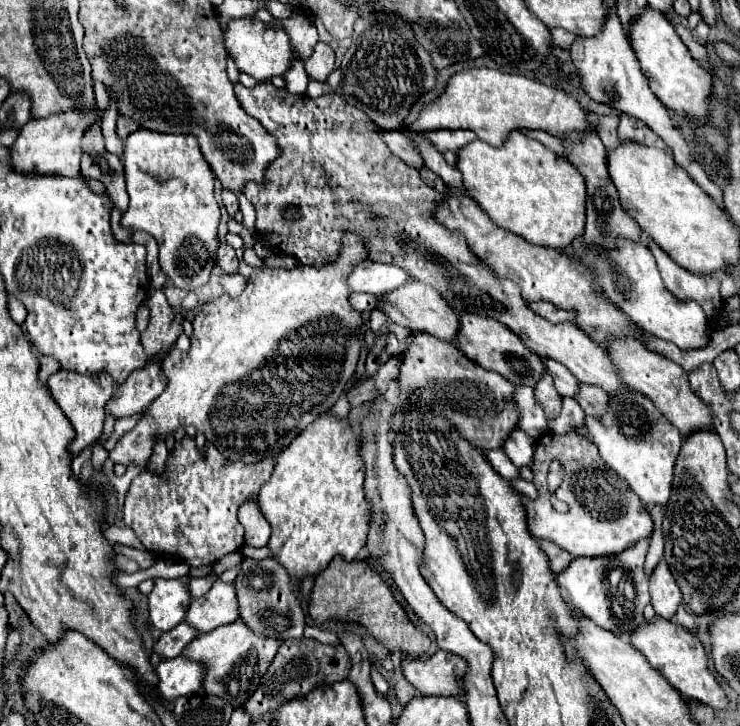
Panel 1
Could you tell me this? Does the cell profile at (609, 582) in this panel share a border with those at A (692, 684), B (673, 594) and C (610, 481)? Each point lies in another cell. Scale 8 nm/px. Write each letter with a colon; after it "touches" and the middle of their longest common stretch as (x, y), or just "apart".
A: touches (635, 629)
B: touches (648, 591)
C: touches (613, 554)

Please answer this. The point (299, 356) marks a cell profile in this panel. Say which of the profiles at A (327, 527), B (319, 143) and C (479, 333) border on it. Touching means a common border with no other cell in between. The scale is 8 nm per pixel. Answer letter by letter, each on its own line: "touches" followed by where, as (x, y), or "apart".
A: touches (301, 430)
B: touches (340, 247)
C: apart

